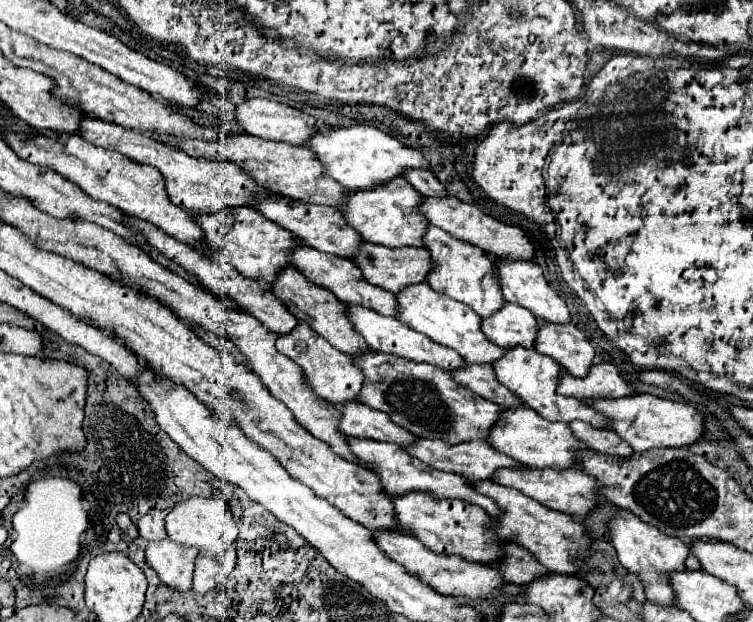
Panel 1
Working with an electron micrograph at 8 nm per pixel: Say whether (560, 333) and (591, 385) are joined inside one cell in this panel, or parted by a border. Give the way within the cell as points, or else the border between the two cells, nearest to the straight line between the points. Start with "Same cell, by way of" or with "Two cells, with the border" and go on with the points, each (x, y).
Two cells, with the border (561, 369), (569, 370), (570, 374), (573, 374), (578, 378), (583, 378), (588, 375), (588, 372), (590, 371), (590, 366), (596, 362)

